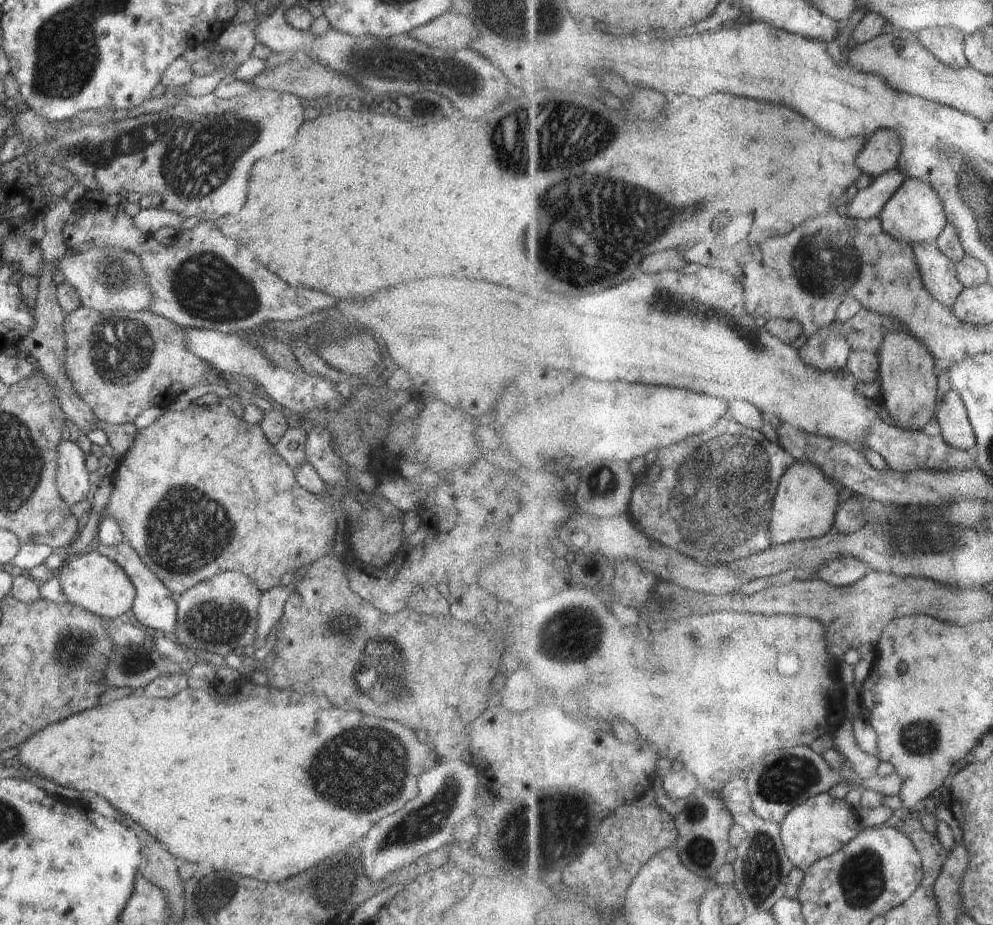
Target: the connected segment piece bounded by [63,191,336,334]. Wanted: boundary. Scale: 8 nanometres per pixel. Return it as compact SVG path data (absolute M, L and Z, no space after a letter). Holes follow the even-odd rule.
M86 191L81 199L81 208L78 207L76 212L72 212L72 216L64 225L64 242L66 242L67 248L76 253L83 253L94 247L120 248L120 250L132 252L134 257L140 260L142 272L146 274L146 286L152 292L150 311L167 318L179 327L215 330L222 334L248 334L254 330L259 330L260 326L268 320L290 322L290 320L304 318L304 316L313 313L314 310L336 306L336 300L332 296L326 296L326 294L314 292L314 290L306 290L306 288L288 286L284 280L280 280L276 274L272 274L262 262L258 262L252 256L252 252L248 252L242 244L238 244L232 238L226 238L218 230L214 221L200 221L192 229L180 230L174 236L174 244L164 246L152 235L144 234L134 226L134 220L124 212L126 200L122 200L120 195L108 196L107 194L100 194L100 192ZM208 244L210 244L212 274L208 272L208 262L206 262ZM220 294L222 294L222 298L228 296L228 304L212 304L212 300L218 300Z

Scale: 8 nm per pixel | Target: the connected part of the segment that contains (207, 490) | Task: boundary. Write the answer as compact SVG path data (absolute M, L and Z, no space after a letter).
M194 404L190 408L186 408L184 412L180 410L168 410L164 415L155 420L149 427L138 429L132 448L124 454L119 465L111 473L110 478L113 483L113 489L110 499L103 511L103 514L110 516L116 520L116 524L120 527L124 540L128 546L132 546L132 550L140 556L140 560L144 562L146 568L177 597L181 593L186 592L192 586L196 586L202 580L210 580L212 576L226 572L226 570L238 570L244 572L244 576L248 576L254 583L254 586L264 594L270 588L278 586L280 579L284 574L298 572L298 568L302 566L310 566L312 562L316 562L318 558L324 556L336 555L342 558L344 550L338 546L336 536L340 532L348 534L348 520L344 510L342 510L342 502L340 497L343 496L343 488L340 494L336 494L337 489L327 486L328 494L324 498L324 494L316 496L306 492L302 486L298 484L294 478L293 470L284 462L284 459L276 452L275 447L268 444L266 435L260 425L250 426L246 424L242 418L236 418L236 414L232 414L230 408L216 404L216 406L202 406L202 404Z

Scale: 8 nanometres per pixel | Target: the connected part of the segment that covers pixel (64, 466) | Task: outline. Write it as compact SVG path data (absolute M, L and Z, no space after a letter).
M62 440L58 446L56 482L60 498L72 506L91 498L94 487L86 470L85 455L75 442Z

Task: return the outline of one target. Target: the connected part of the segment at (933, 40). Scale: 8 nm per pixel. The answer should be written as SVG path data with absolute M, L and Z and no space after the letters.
M954 26L948 28L926 28L919 34L922 44L942 60L954 68L966 68L970 65L966 54L966 34Z

